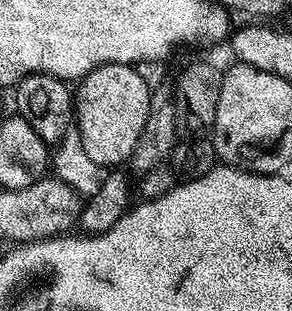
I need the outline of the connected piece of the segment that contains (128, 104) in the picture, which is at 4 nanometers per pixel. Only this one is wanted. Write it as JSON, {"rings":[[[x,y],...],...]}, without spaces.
{"rings":[[[104,63],[96,67],[79,80],[74,91],[74,123],[86,153],[90,153],[90,161],[94,161],[102,169],[112,169],[115,163],[127,164],[132,158],[132,150],[138,141],[138,133],[142,133],[142,125],[146,125],[146,117],[150,113],[153,92],[148,91],[148,83],[139,75],[135,66],[126,63]]]}

